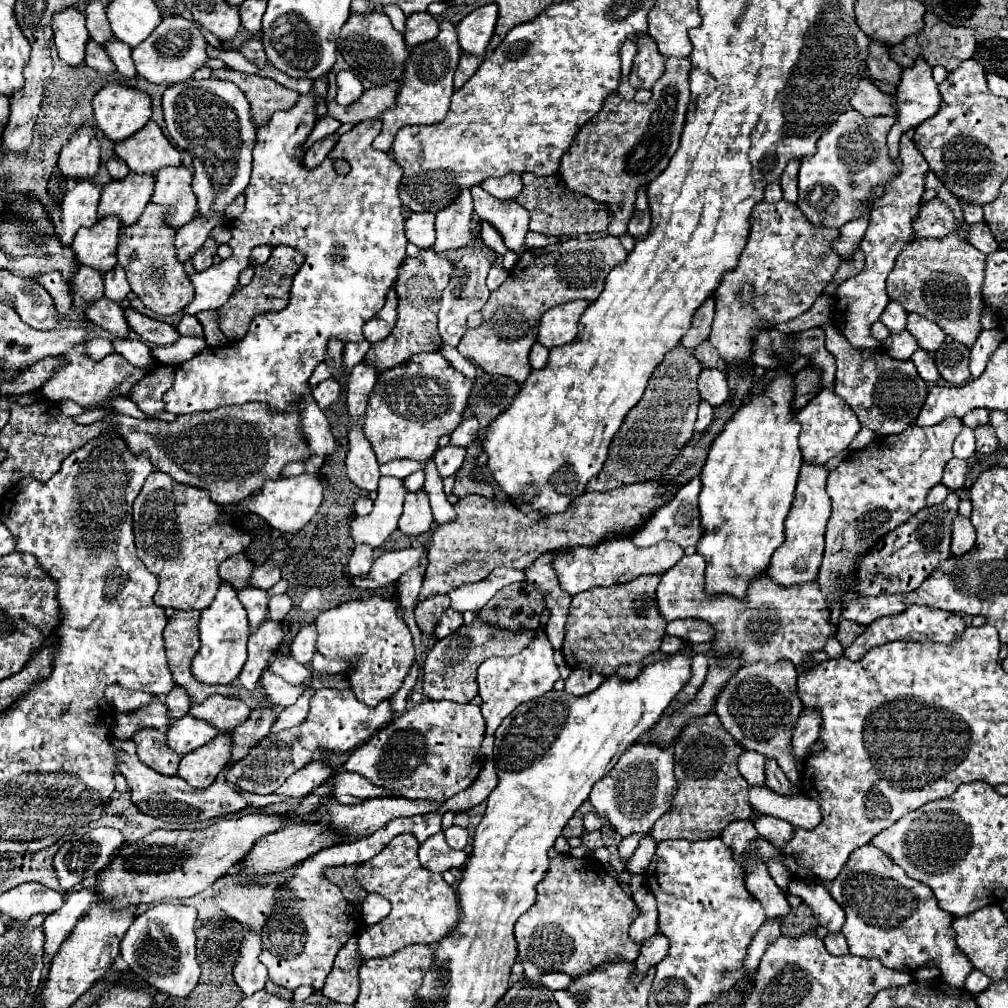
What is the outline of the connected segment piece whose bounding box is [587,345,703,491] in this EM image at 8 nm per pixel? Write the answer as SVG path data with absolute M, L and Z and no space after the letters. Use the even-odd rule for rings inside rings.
M677 345L671 353L667 353L663 363L655 367L639 405L627 413L619 433L613 437L609 457L597 479L593 477L587 483L587 491L611 491L621 485L659 479L663 475L661 471L671 465L671 461L693 437L697 405L701 401L697 391L697 377L701 369L703 367L695 355L683 345Z

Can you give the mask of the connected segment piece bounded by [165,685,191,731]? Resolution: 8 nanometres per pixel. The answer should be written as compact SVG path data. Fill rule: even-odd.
M175 685L173 691L165 697L165 705L167 705L167 715L169 715L169 723L165 727L165 731L179 719L179 717L185 717L189 713L189 695L179 687Z

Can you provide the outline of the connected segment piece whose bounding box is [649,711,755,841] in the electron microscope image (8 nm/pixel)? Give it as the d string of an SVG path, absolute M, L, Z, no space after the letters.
M715 711L707 713L705 717L691 719L677 737L673 751L677 791L671 799L671 809L655 823L649 833L655 841L713 839L719 837L727 823L737 819L751 819L755 815L747 801L749 785L743 781L737 769L741 745L723 729Z

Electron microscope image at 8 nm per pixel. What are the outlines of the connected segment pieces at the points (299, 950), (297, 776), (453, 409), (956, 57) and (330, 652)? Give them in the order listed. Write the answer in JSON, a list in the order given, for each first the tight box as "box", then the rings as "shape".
[{"box":[259,761,497,989],"shape":[[[493,761],[485,763],[487,769],[481,769],[475,783],[449,798],[437,813],[425,813],[425,815],[415,815],[407,819],[393,819],[387,825],[383,825],[379,831],[375,831],[371,837],[357,839],[353,843],[341,843],[333,845],[327,849],[321,849],[319,853],[311,855],[303,863],[291,869],[289,879],[281,885],[283,895],[277,895],[277,905],[261,929],[261,955],[259,961],[269,969],[269,977],[287,989],[297,989],[301,985],[309,985],[313,989],[323,989],[323,983],[333,967],[333,959],[341,945],[347,943],[351,935],[355,935],[363,927],[363,919],[359,909],[353,909],[349,901],[343,899],[341,889],[335,887],[327,877],[325,869],[327,867],[337,867],[337,865],[359,865],[375,857],[393,837],[399,833],[413,833],[419,843],[429,839],[431,835],[441,831],[441,817],[447,811],[466,811],[484,802],[489,797],[489,793],[497,785],[497,773],[493,767]]]},{"box":[241,761,335,807],"shape":[[[311,761],[309,765],[305,765],[297,773],[293,773],[279,787],[279,793],[265,795],[265,801],[261,801],[257,795],[251,795],[251,793],[241,793],[241,795],[253,807],[265,807],[265,805],[271,805],[271,803],[283,803],[289,797],[305,797],[305,795],[313,793],[319,785],[323,785],[325,781],[329,781],[333,775],[335,775],[335,769],[329,767],[327,763],[323,763],[323,761]]]},{"box":[361,351,471,463],"shape":[[[439,351],[417,353],[403,365],[379,373],[361,421],[363,433],[377,453],[377,461],[387,463],[393,459],[431,459],[437,451],[439,437],[453,433],[461,423],[469,391],[471,379],[453,369]]]},{"box":[891,13,975,71],"shape":[[[925,13],[925,27],[921,33],[905,37],[899,45],[891,47],[891,59],[897,61],[901,67],[909,67],[915,63],[917,57],[923,57],[931,67],[935,65],[943,65],[947,71],[955,71],[965,59],[971,59],[975,53],[975,31],[967,29],[967,27],[955,27],[955,25],[947,25],[945,21],[941,21],[939,17],[935,17],[935,13]]]},{"box":[317,597,415,707],"shape":[[[367,597],[357,601],[347,601],[335,609],[323,611],[317,617],[317,651],[323,657],[337,657],[343,661],[355,661],[347,671],[349,687],[355,697],[375,707],[383,699],[389,699],[409,675],[415,663],[415,647],[411,631],[401,617],[397,617],[399,603],[395,599]]]}]

